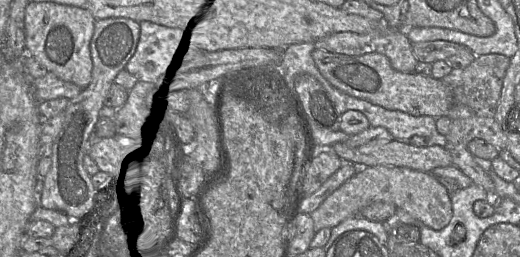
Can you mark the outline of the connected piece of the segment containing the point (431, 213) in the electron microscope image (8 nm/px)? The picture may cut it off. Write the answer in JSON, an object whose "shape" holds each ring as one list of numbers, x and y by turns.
{"shape":[[371,166,361,168,309,214,314,231,332,228,347,218,360,216,364,207,379,201,393,204,436,231,445,228,453,215,450,194,432,173,406,167]]}

